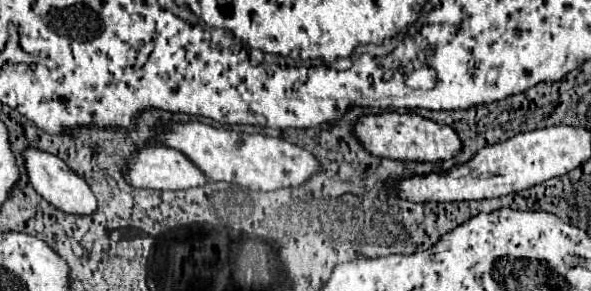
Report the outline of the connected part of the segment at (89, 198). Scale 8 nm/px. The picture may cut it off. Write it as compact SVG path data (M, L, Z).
M27 149L23 155L25 155L25 167L27 167L29 181L31 181L33 189L45 201L49 201L59 211L63 211L67 215L75 215L75 217L85 217L85 215L95 213L97 197L93 195L93 191L89 189L85 179L75 175L75 171L71 171L59 157L49 155L45 151L39 151L39 149Z

